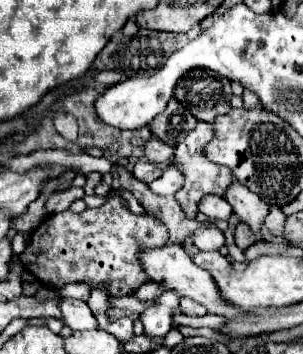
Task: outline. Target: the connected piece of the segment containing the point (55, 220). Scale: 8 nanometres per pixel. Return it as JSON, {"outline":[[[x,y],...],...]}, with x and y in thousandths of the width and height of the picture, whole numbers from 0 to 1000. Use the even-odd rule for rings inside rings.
{"outline":[[[356,548],[356,565],[330,588],[277,593],[264,605],[244,605],[231,593],[211,593],[198,605],[165,605],[106,661],[92,678],[86,706],[66,718],[79,751],[152,808],[205,814],[218,802],[290,802],[297,819],[343,814],[363,836],[436,836],[469,802],[495,797],[482,763],[469,757],[469,740],[455,718],[475,701],[535,701],[554,689],[554,650],[541,627],[502,605],[442,605],[409,576],[409,559],[396,548]]]}

